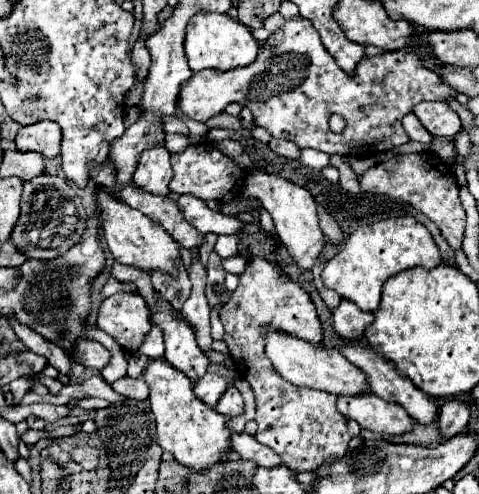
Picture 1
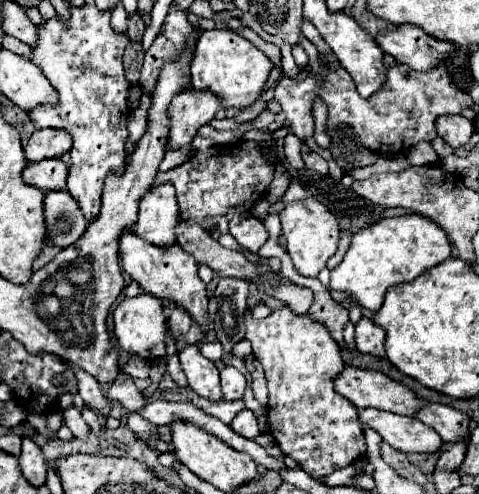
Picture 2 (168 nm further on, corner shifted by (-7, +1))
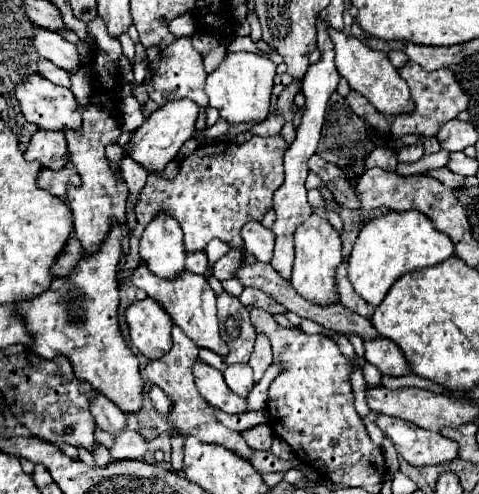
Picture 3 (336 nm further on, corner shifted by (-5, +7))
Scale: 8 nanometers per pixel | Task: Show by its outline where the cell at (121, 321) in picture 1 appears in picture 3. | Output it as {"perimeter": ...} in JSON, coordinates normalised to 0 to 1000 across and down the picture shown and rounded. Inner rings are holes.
{"perimeter":[[[286,607],[265,623],[261,644],[269,652],[273,692],[299,721],[307,721],[311,729],[328,729],[353,713],[353,704],[361,700],[361,648],[324,607]]]}

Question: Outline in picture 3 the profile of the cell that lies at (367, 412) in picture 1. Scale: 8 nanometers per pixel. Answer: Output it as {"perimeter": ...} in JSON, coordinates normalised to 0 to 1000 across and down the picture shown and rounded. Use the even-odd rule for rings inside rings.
{"perimeter":[[[804,838],[787,846],[787,862],[858,943],[908,943],[958,927],[958,899],[921,883],[916,874],[866,866],[866,858]]]}

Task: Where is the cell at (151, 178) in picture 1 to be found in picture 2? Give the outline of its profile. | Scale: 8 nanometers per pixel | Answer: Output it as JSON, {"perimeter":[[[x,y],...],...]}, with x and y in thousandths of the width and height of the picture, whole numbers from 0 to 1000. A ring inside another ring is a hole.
{"perimeter":[[[357,368],[319,377],[290,409],[290,441],[282,466],[315,494],[349,498],[365,490],[365,449],[374,445],[374,417]]]}

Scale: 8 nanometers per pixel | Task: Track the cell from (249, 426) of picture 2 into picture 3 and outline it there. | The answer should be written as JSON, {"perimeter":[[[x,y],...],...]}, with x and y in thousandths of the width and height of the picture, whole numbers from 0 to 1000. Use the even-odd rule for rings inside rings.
{"perimeter":[[[545,858],[545,862],[528,866],[528,870],[507,874],[507,887],[511,887],[511,895],[516,895],[528,911],[562,911],[562,907],[566,907],[566,895],[570,895],[570,887],[574,887],[574,874],[570,874],[566,862]]]}

